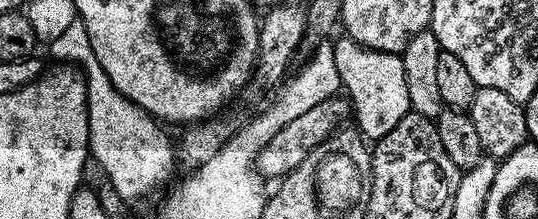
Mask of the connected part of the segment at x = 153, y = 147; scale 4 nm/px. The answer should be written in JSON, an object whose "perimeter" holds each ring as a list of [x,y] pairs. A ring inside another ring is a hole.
{"perimeter":[[[80,19],[71,23],[71,27],[64,30],[59,39],[47,45],[47,51],[54,57],[54,62],[68,63],[70,66],[79,67],[85,78],[87,87],[87,111],[89,112],[89,152],[92,160],[97,160],[99,168],[105,172],[104,180],[127,203],[133,203],[136,197],[145,197],[156,185],[161,185],[169,177],[175,161],[175,145],[169,142],[169,137],[164,133],[162,126],[131,99],[127,99],[113,86],[107,71],[103,71],[103,63],[95,55],[95,47],[91,47],[91,35],[87,35],[87,27]]]}

